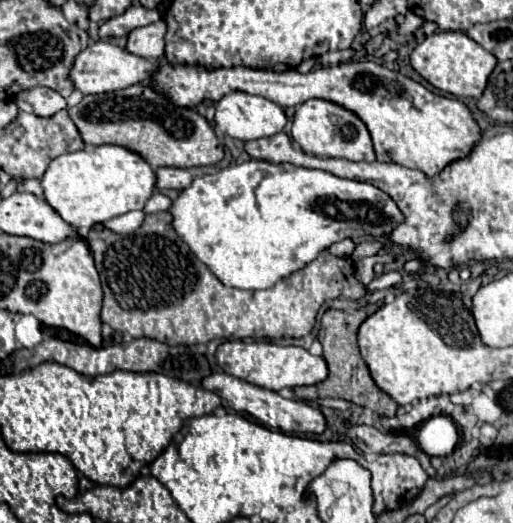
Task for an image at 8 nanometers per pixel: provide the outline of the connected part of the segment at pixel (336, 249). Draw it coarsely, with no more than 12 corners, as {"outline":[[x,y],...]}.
{"outline":[[344,239],[330,247],[336,257],[350,257],[355,246]]}

